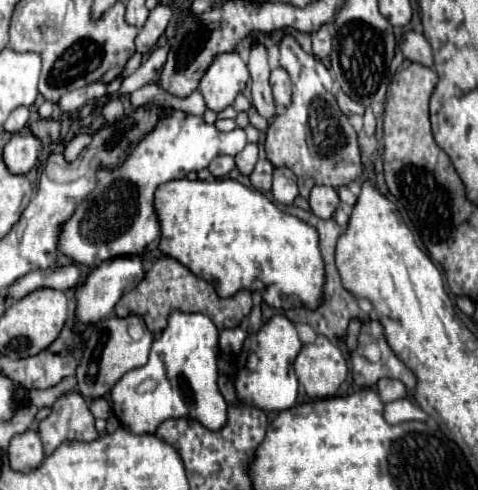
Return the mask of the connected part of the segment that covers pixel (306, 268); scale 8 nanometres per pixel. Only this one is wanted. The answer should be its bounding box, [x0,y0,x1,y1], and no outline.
[155,177,325,309]

